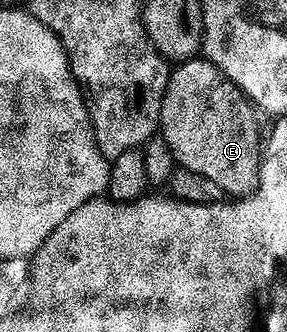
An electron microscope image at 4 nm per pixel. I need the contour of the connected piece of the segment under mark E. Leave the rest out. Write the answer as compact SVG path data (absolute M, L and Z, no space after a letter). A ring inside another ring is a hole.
M195 56L179 61L170 71L158 117L160 137L168 144L178 166L188 168L188 172L208 176L208 180L220 184L223 195L237 200L252 194L258 187L260 138L258 142L258 124L254 114L256 112L250 99L224 71L207 62L205 57Z

